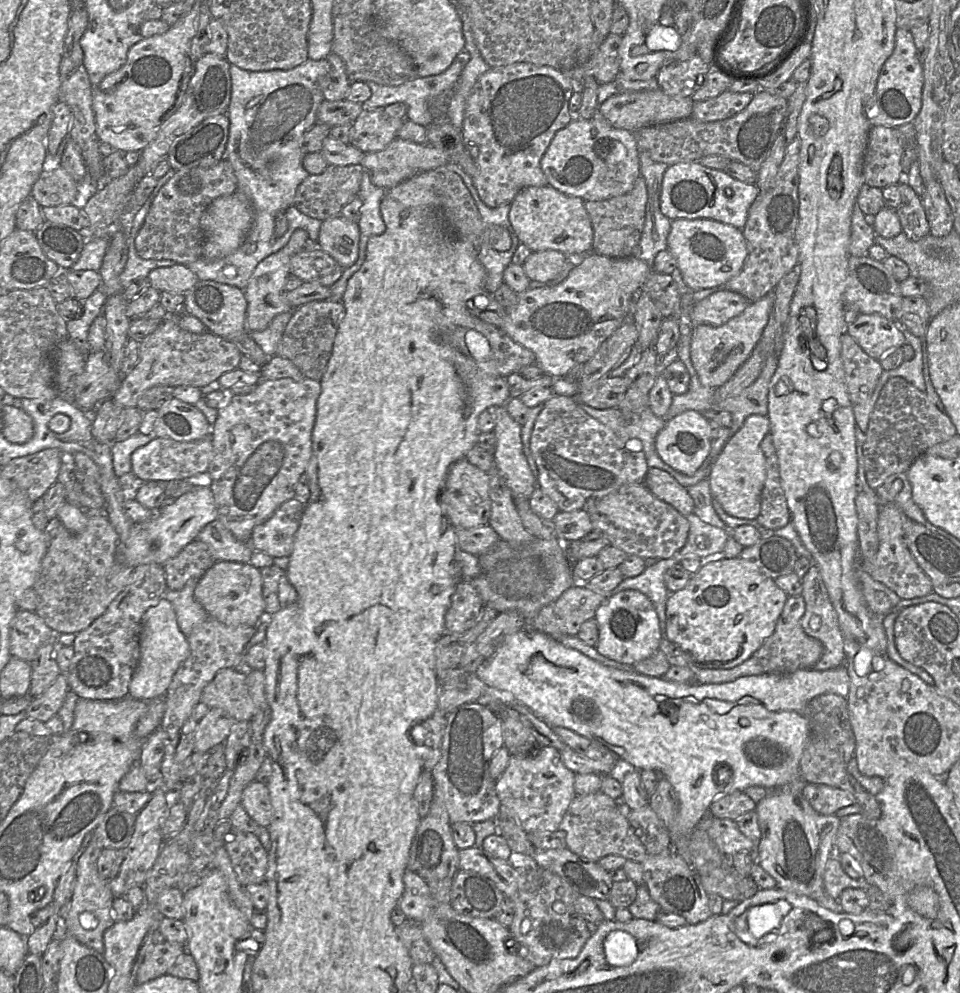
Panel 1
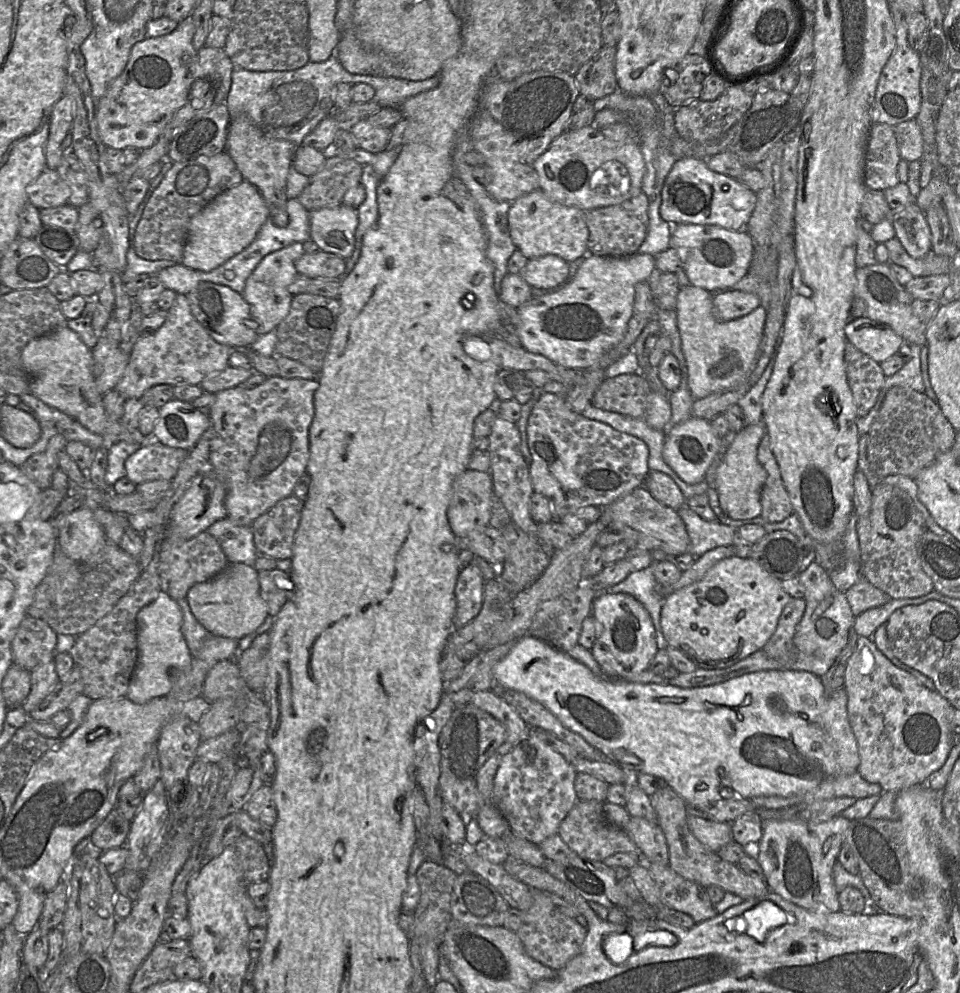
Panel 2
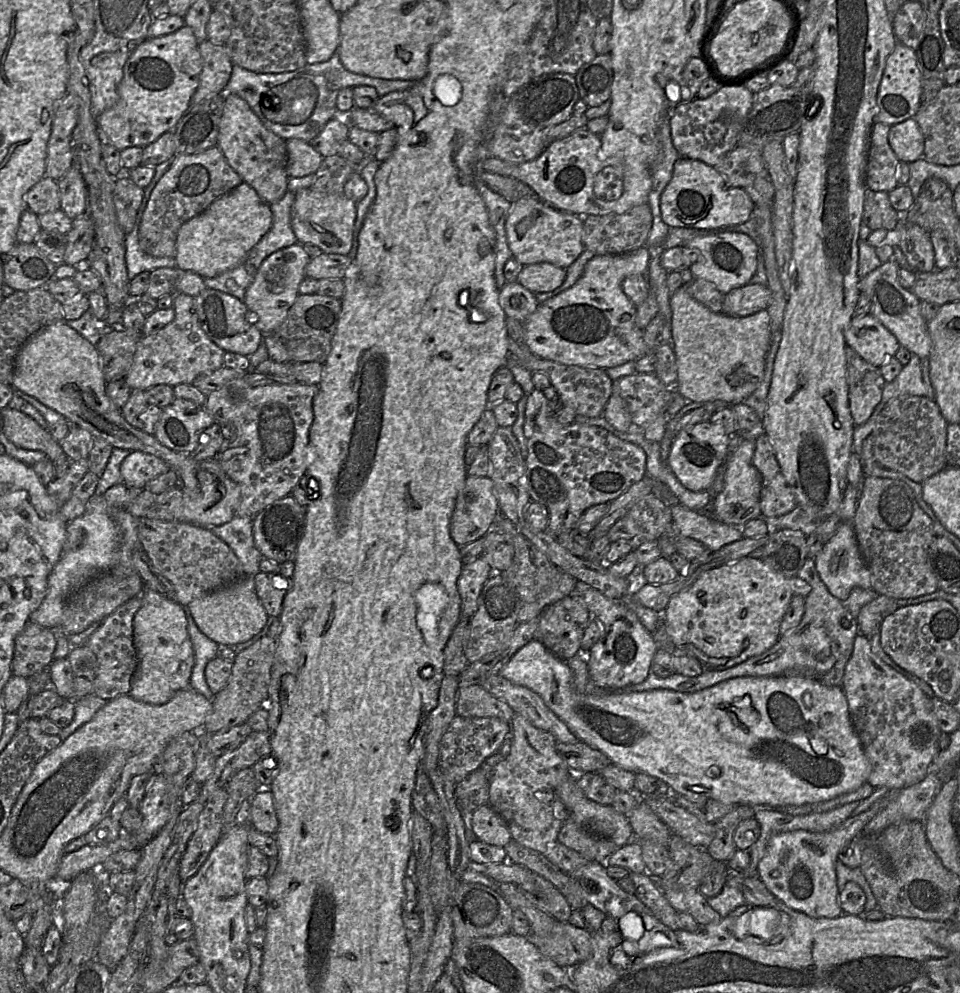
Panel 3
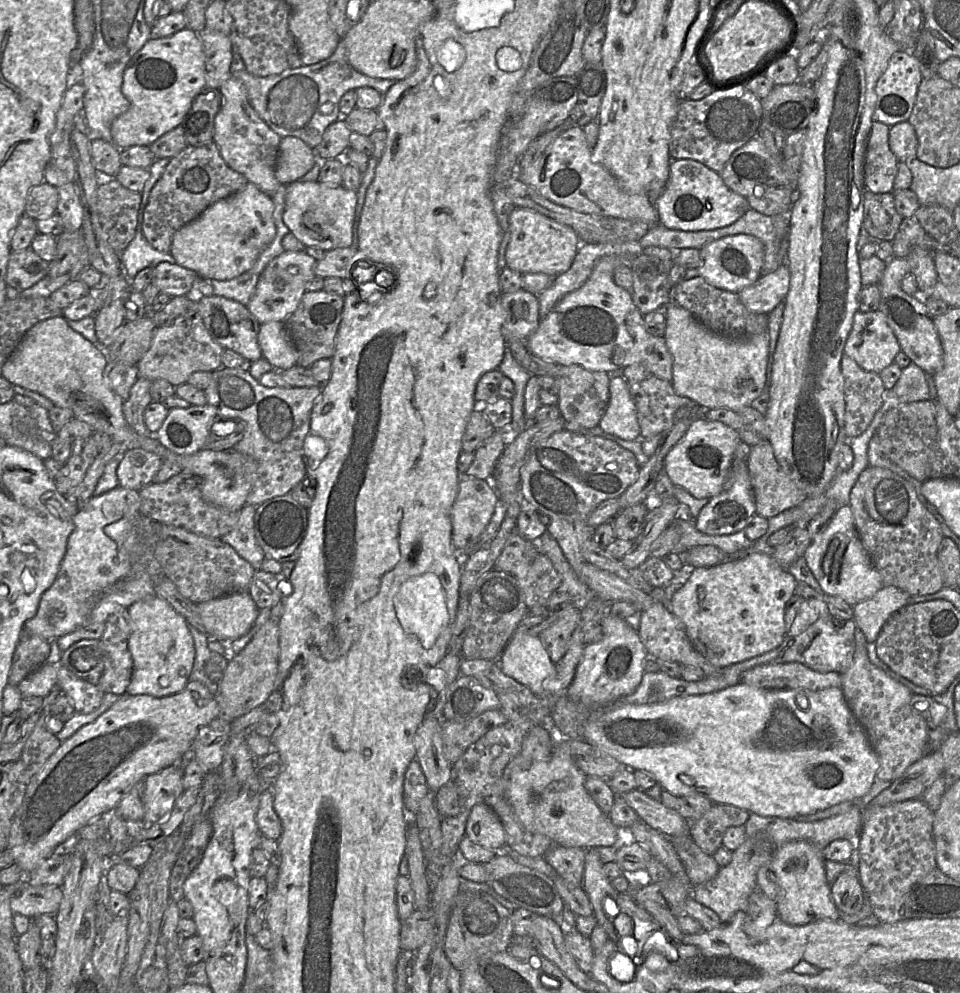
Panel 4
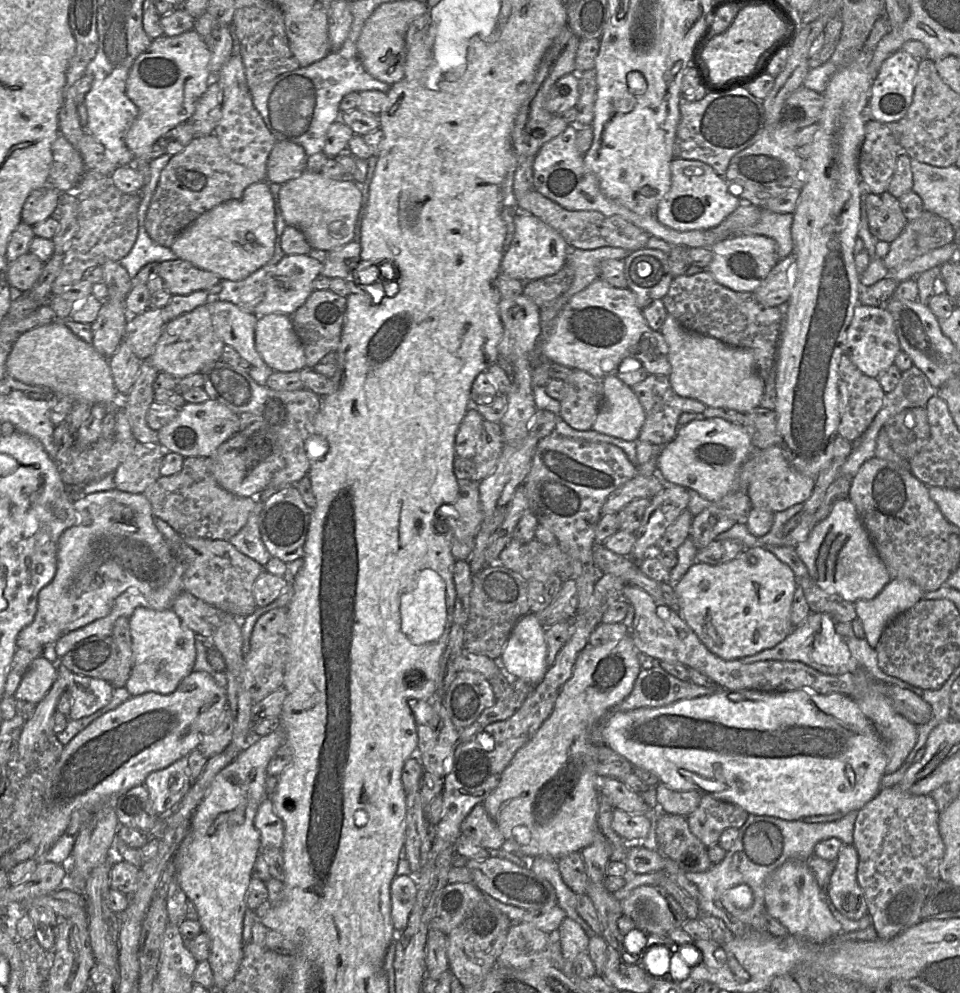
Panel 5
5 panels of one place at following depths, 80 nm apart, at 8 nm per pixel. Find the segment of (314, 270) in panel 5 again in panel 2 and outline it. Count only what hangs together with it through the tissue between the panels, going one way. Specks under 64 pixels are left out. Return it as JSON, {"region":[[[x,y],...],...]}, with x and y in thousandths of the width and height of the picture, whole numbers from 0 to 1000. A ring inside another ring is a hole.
{"region":[[[307,244],[299,249],[277,257],[256,283],[252,298],[260,308],[265,332],[269,337],[275,337],[288,331],[299,318],[305,298],[300,293],[301,287],[309,279],[307,264],[318,254],[316,245]]]}

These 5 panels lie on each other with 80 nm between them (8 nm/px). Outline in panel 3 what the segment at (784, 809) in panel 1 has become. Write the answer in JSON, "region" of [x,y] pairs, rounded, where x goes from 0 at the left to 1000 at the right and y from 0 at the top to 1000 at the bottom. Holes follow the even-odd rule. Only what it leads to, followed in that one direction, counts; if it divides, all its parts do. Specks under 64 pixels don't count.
{"region":[[[925,796],[925,799],[914,806],[905,815],[894,821],[885,822],[874,832],[864,837],[850,839],[840,836],[828,836],[806,841],[799,851],[796,863],[790,870],[789,882],[800,896],[822,914],[835,918],[846,924],[874,923],[878,917],[874,909],[875,897],[872,893],[870,878],[873,860],[880,851],[898,838],[898,835],[904,828],[924,812],[933,801],[933,797],[936,796]]]}

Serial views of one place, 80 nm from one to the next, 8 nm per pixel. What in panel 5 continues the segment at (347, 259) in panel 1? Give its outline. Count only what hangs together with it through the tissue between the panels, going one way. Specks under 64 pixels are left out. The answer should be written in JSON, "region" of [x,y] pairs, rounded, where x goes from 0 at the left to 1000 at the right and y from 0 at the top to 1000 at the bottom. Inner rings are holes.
{"region":[[[318,171],[311,178],[293,186],[291,202],[297,225],[313,231],[325,250],[346,253],[369,242],[370,227],[377,205],[377,193],[367,180],[350,181],[338,177],[334,173]]]}

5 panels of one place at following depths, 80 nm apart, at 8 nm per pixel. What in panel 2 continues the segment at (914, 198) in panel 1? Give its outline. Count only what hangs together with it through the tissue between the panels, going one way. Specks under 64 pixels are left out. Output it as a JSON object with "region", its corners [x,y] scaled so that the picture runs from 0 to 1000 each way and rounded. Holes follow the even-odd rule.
{"region":[[[950,202],[934,212],[930,212],[928,223],[932,239],[951,260],[960,260],[971,252],[970,233],[964,212]]]}

